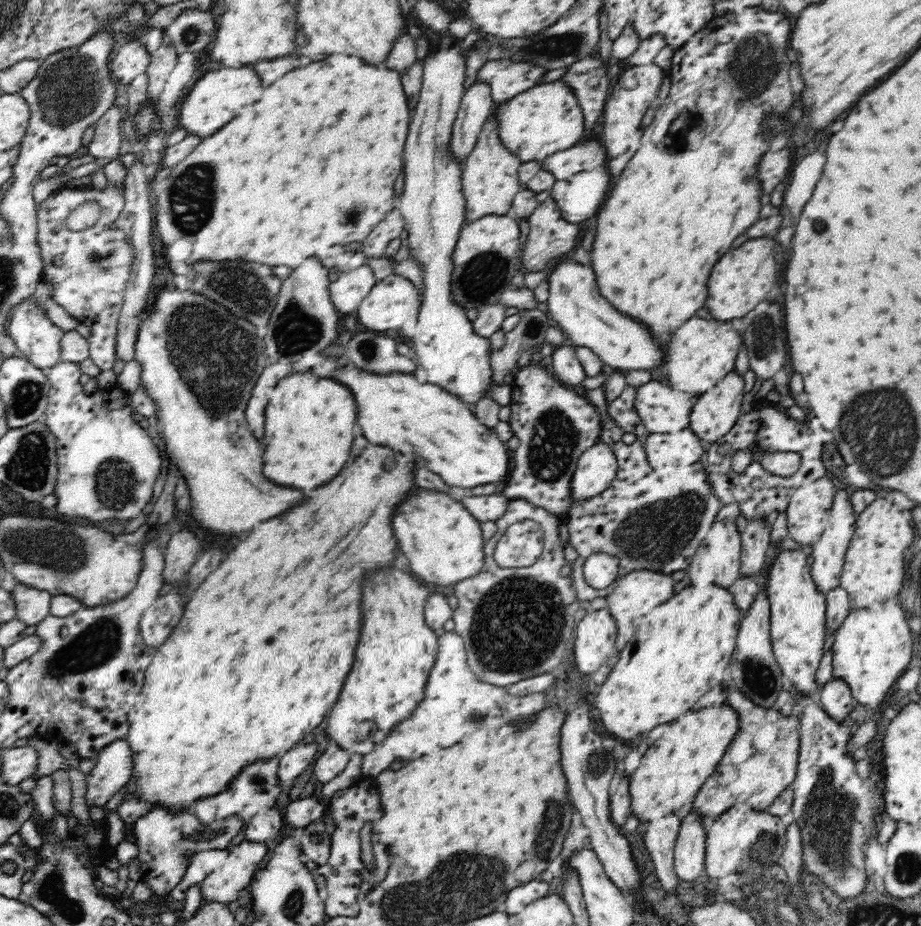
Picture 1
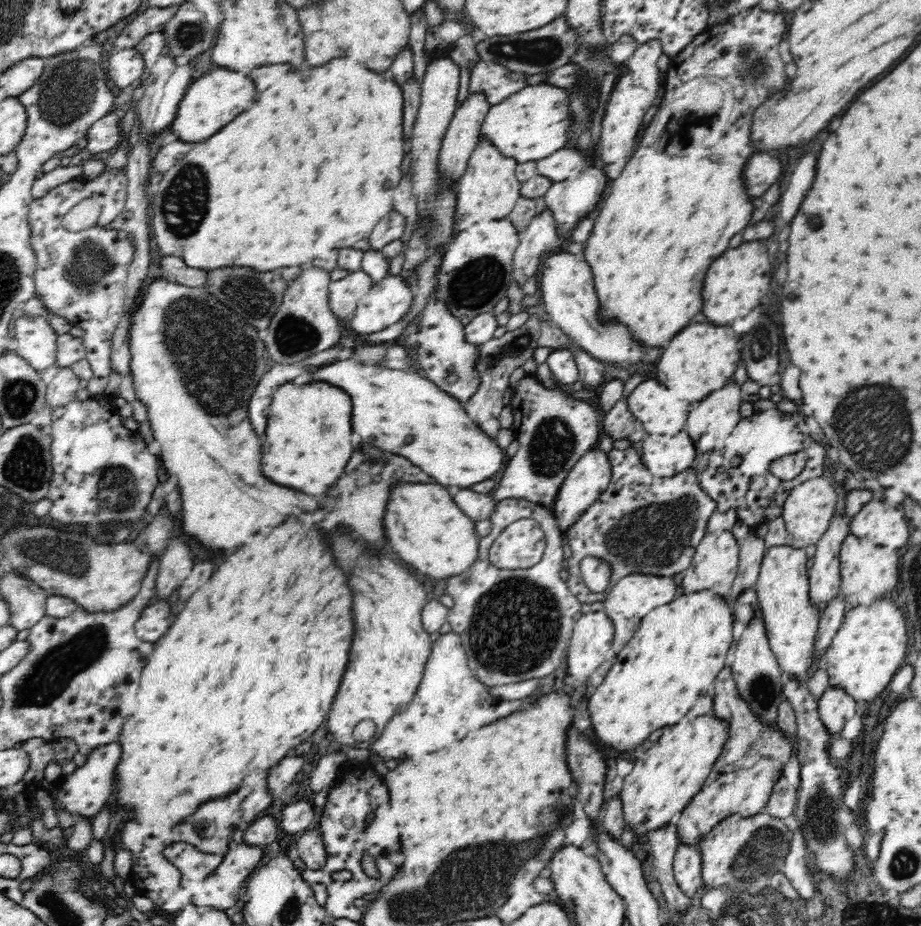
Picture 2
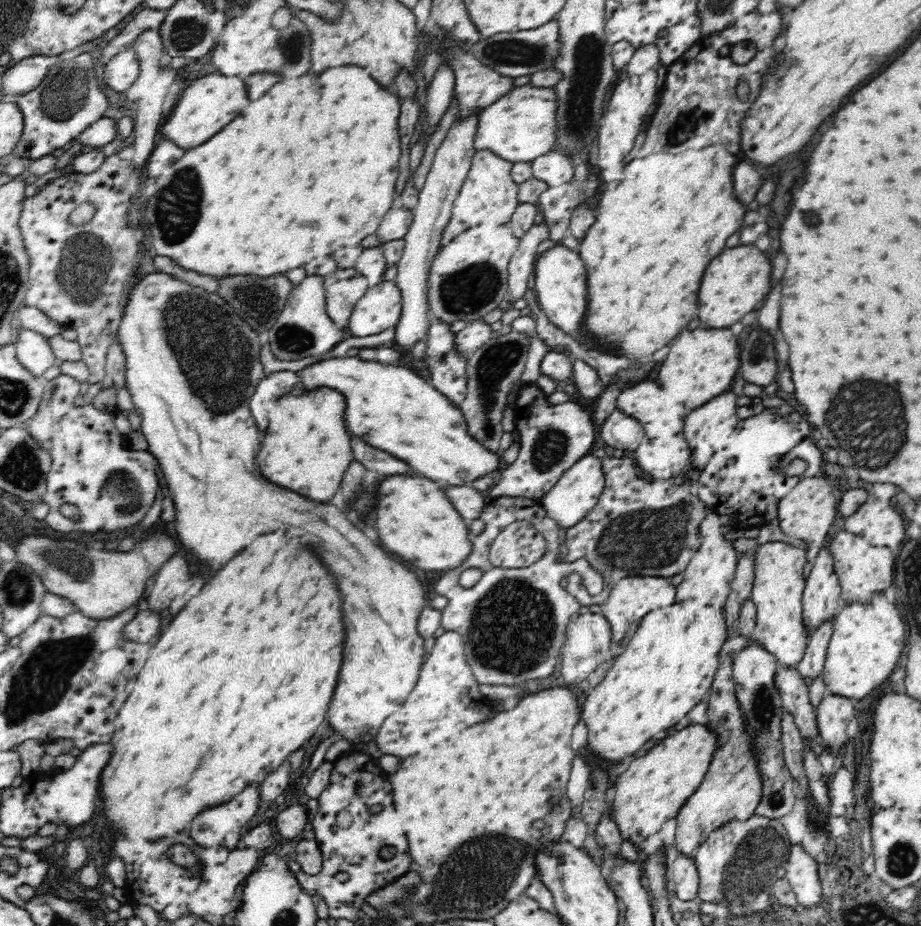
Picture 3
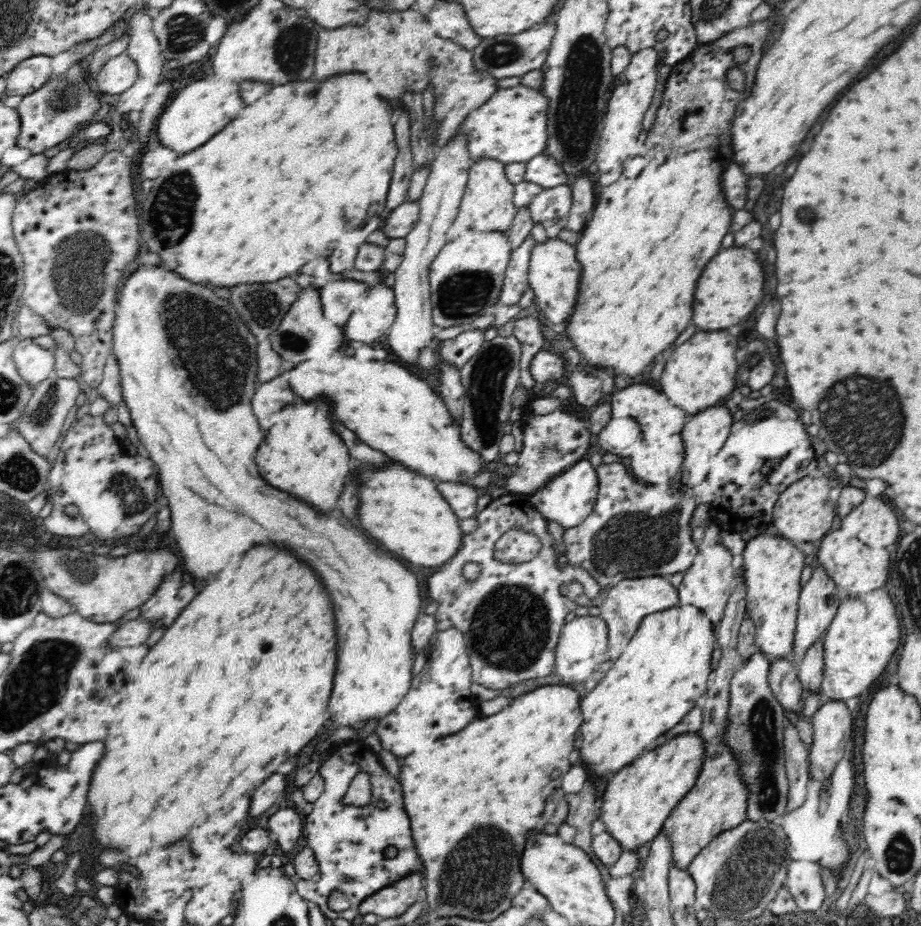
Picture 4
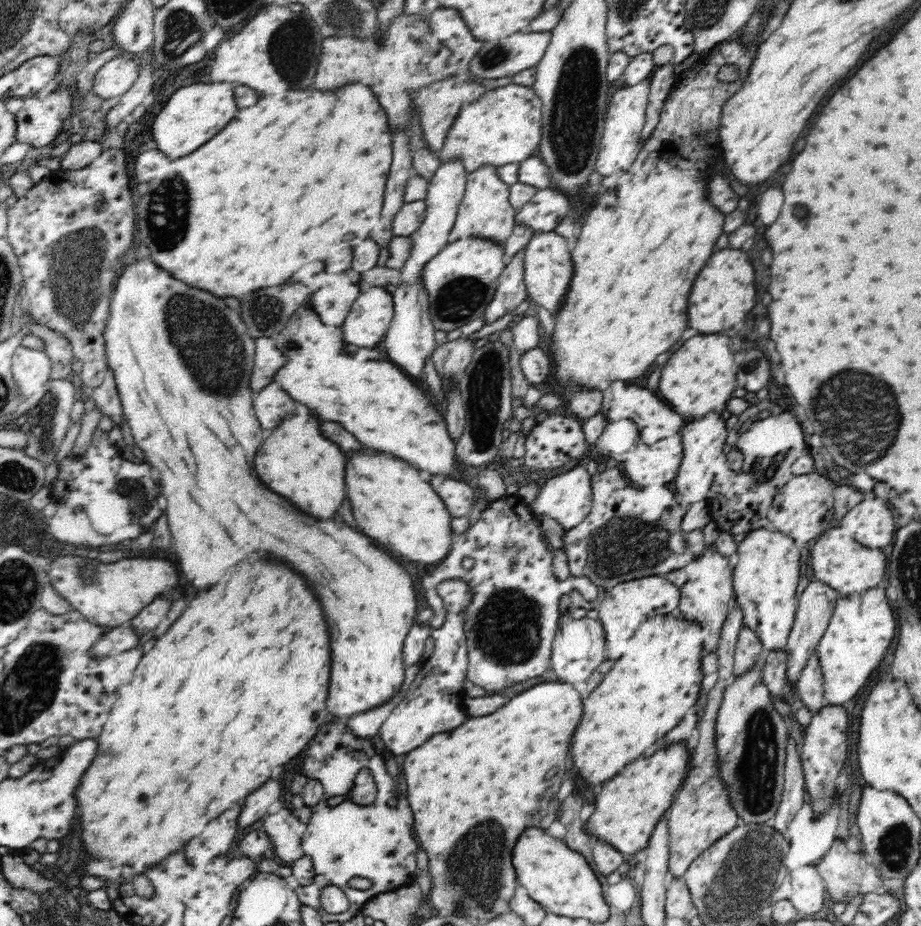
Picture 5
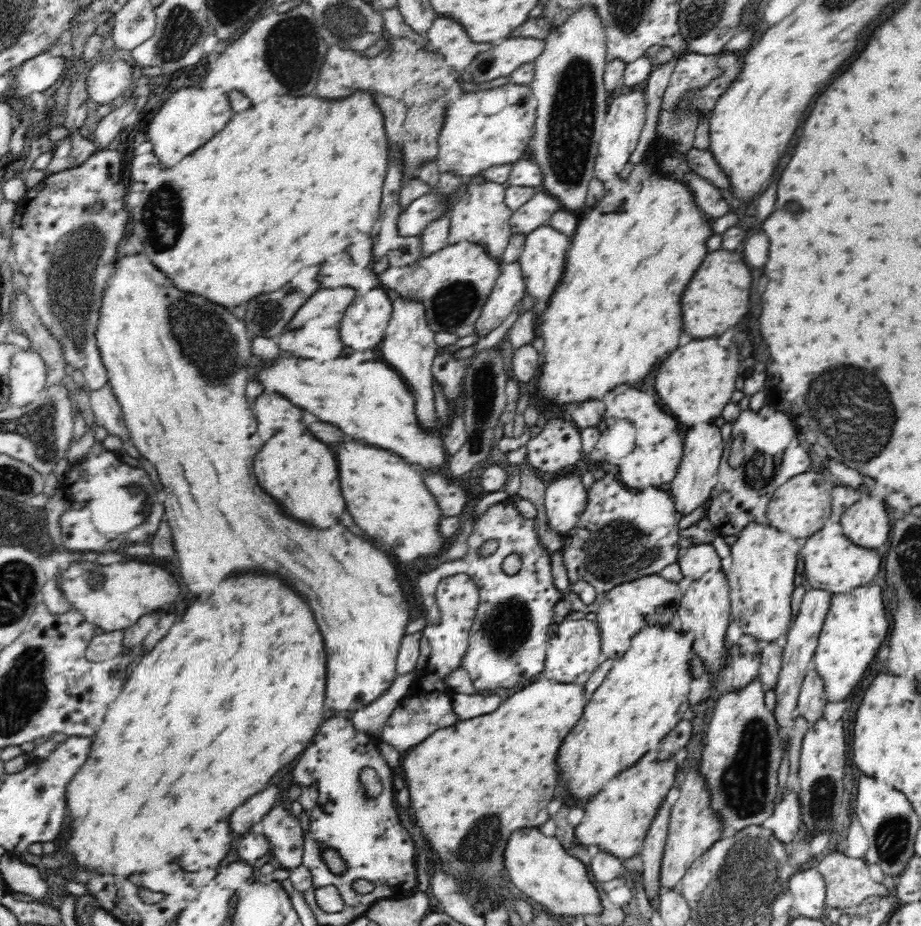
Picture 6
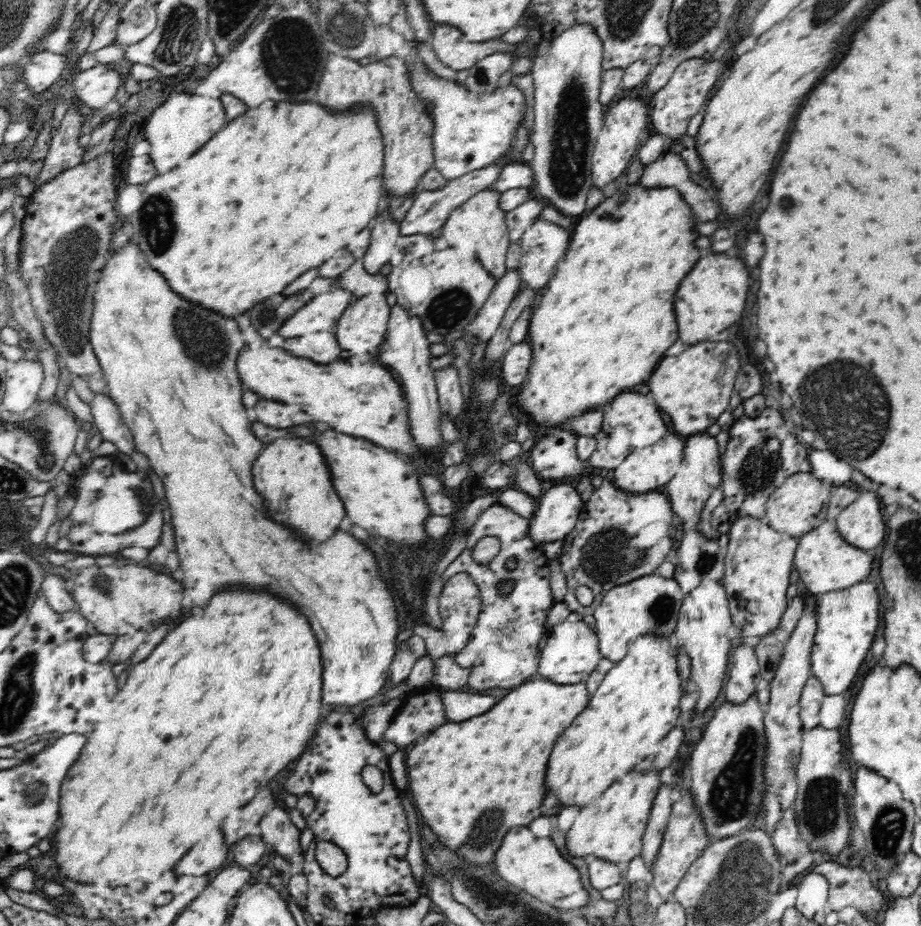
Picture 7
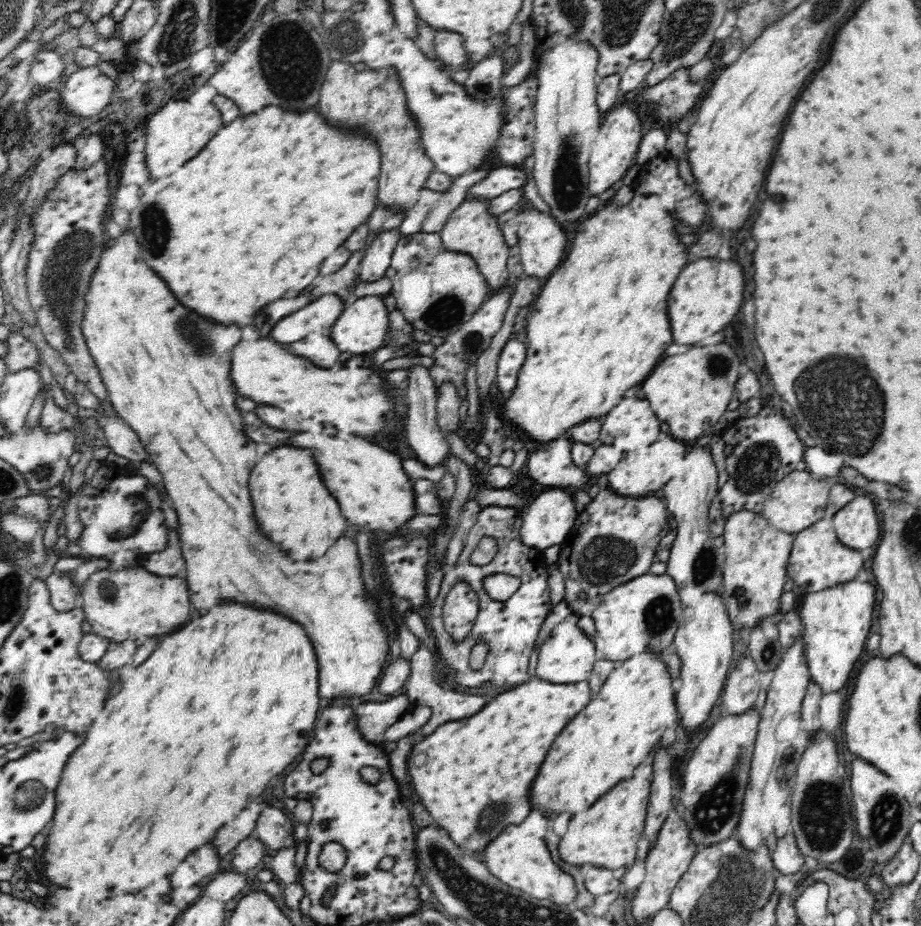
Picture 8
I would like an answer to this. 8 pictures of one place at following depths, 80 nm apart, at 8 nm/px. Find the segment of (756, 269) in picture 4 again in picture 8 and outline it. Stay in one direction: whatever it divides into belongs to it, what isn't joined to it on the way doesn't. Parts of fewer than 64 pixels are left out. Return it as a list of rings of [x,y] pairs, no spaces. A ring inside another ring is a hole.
[[[702,258],[682,268],[674,288],[670,290],[668,316],[672,322],[674,344],[696,344],[720,332],[742,306],[744,274],[736,262],[720,262],[716,258]]]

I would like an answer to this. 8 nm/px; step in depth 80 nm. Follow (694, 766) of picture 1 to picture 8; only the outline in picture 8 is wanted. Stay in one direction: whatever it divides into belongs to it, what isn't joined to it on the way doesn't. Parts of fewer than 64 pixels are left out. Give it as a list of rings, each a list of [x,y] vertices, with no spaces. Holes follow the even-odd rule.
[[[630,778],[614,786],[592,808],[572,818],[566,834],[558,842],[557,860],[564,861],[566,869],[598,867],[616,870],[631,866],[636,858],[638,836],[645,829],[648,796],[650,782],[638,782]]]

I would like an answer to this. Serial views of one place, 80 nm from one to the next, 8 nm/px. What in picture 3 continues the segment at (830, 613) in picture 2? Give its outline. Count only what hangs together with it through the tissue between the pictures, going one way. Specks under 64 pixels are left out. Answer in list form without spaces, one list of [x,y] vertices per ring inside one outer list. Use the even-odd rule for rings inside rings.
[[[832,620],[821,624],[807,639],[804,656],[797,662],[796,669],[808,684],[821,676],[830,636],[832,636]]]

